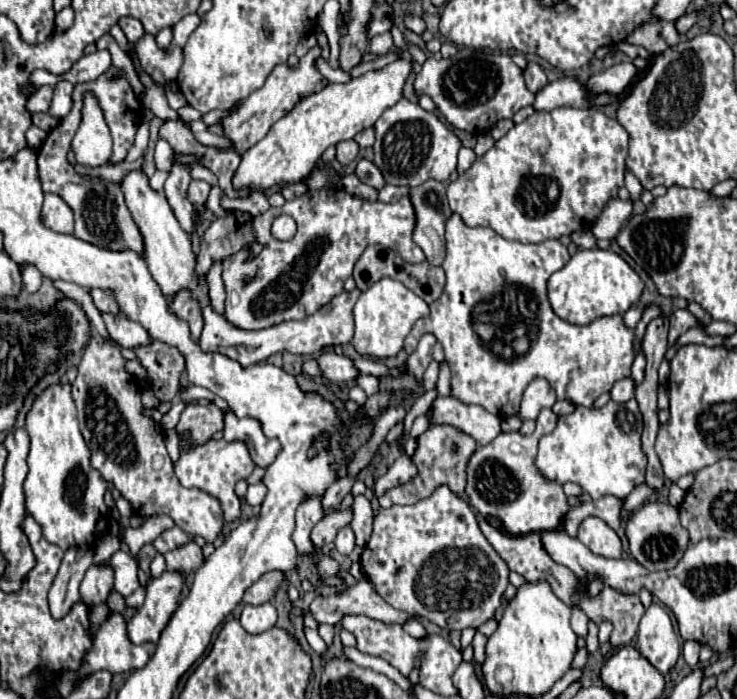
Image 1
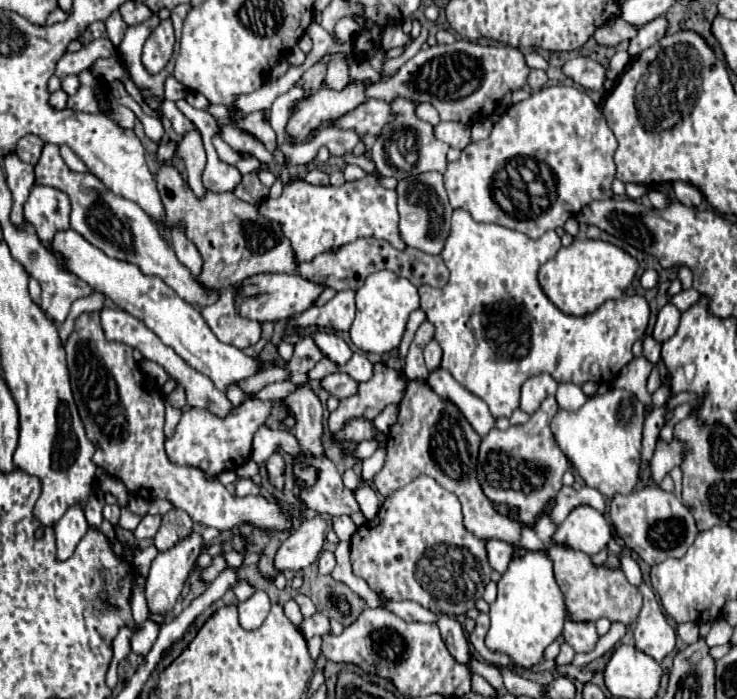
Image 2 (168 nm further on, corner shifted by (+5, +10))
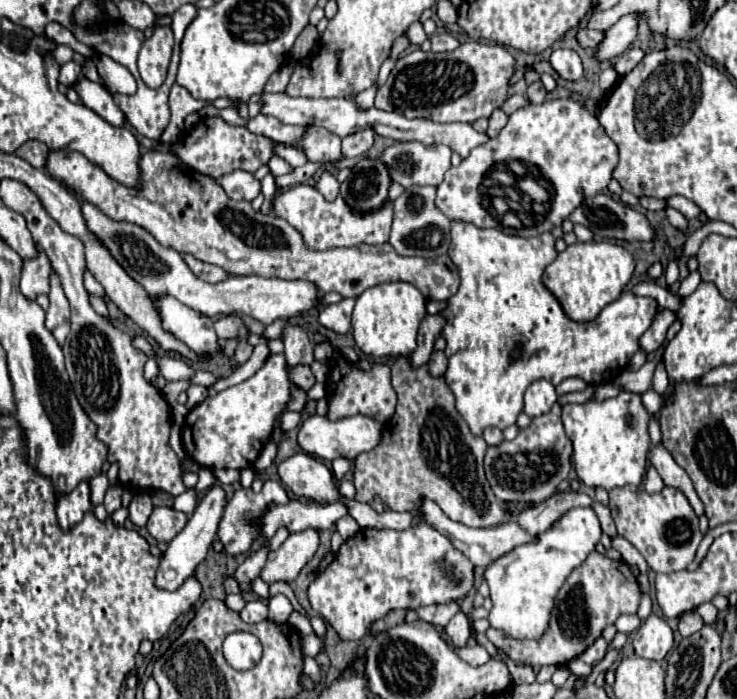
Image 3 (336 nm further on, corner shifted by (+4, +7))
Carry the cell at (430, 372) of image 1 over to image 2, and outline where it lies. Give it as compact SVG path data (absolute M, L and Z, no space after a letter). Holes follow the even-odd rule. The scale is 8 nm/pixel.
M375 364L375 374L369 382L361 382L355 396L343 398L339 408L329 414L329 430L339 432L347 422L359 418L375 418L387 404L399 404L407 388L401 372Z

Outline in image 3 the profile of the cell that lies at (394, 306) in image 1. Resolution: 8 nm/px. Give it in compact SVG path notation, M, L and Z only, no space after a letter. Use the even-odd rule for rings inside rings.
M396 281L370 287L356 299L352 315L354 341L366 355L374 357L408 355L416 347L416 333L424 315L426 315L426 299L414 285Z

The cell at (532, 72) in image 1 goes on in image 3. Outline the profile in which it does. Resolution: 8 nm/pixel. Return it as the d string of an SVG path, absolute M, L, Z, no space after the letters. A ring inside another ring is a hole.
M536 81L528 87L528 101L530 103L544 103L546 99L546 89L542 85L542 81Z

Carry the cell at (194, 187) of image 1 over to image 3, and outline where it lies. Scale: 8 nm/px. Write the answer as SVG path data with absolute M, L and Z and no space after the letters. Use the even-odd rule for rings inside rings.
M232 171L232 173L224 175L224 177L220 177L218 183L236 201L240 201L240 199L252 201L252 199L256 199L260 195L260 189L262 189L260 181L248 171Z

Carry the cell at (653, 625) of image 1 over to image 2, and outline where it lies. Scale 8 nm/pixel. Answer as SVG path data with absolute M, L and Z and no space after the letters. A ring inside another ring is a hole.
M641 584L639 590L643 594L643 608L633 630L635 646L647 656L661 662L675 648L677 636L675 630L669 626L661 606L657 604L653 590L647 584Z

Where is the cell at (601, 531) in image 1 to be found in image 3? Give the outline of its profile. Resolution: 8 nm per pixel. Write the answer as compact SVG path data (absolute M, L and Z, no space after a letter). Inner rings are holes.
M592 507L568 509L548 531L536 535L534 541L524 543L498 557L484 569L484 579L490 587L494 603L490 611L490 625L502 629L514 639L538 639L548 627L550 607L554 597L570 571L578 567L600 541L602 529Z

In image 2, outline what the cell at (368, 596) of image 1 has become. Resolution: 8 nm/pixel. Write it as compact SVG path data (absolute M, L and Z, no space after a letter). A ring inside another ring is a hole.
M379 594L379 602L381 602L381 608L387 608L391 610L393 614L397 614L399 618L407 620L407 622L435 622L437 620L437 614L433 614L431 610L419 606L417 602L411 602L411 600L389 600L389 598L383 598Z

